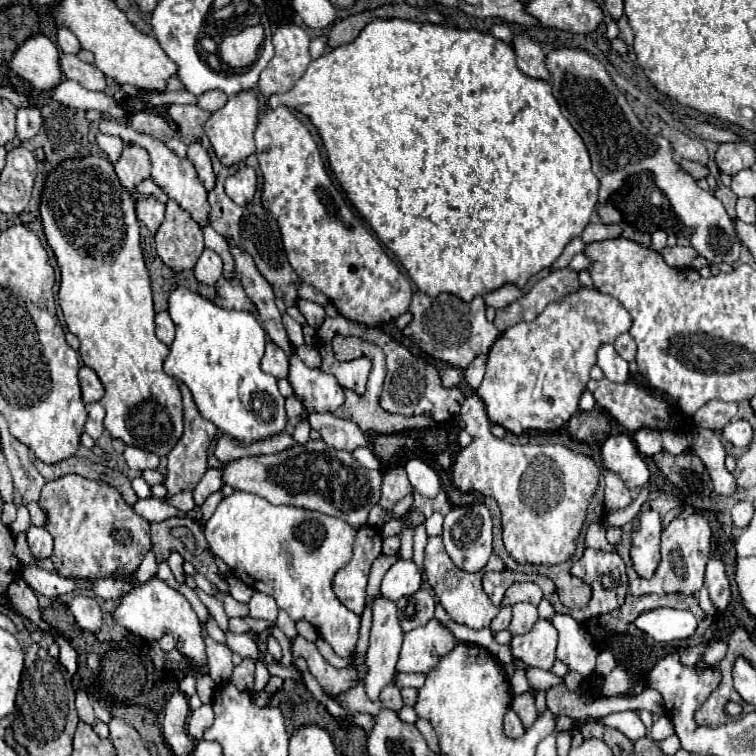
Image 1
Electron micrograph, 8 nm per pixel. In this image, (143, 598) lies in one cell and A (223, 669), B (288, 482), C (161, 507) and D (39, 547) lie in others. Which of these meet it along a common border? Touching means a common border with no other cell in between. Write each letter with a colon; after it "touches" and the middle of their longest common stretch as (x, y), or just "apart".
A: touches (206, 653)
B: apart
C: apart
D: apart

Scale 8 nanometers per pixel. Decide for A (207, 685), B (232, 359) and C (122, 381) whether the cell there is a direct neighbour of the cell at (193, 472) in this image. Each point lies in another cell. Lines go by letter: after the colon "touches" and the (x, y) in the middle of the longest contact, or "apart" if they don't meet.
A: apart
B: touches (197, 408)
C: touches (183, 418)

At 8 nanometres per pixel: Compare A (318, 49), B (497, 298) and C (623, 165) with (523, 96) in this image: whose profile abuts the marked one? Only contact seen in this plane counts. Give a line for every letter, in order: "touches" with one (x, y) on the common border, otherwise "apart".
A: touches (321, 54)
B: touches (502, 286)
C: touches (580, 138)

